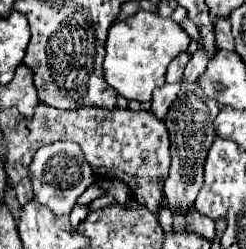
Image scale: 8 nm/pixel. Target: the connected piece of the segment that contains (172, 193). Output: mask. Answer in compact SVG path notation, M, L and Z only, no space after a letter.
M184 84L178 98L172 102L168 110L168 116L164 122L170 132L172 164L170 164L170 176L164 182L164 194L166 194L168 208L172 210L172 214L186 216L204 184L204 160L208 156L210 146L216 140L214 118L218 116L218 112L220 108L216 100L204 96L198 84Z

